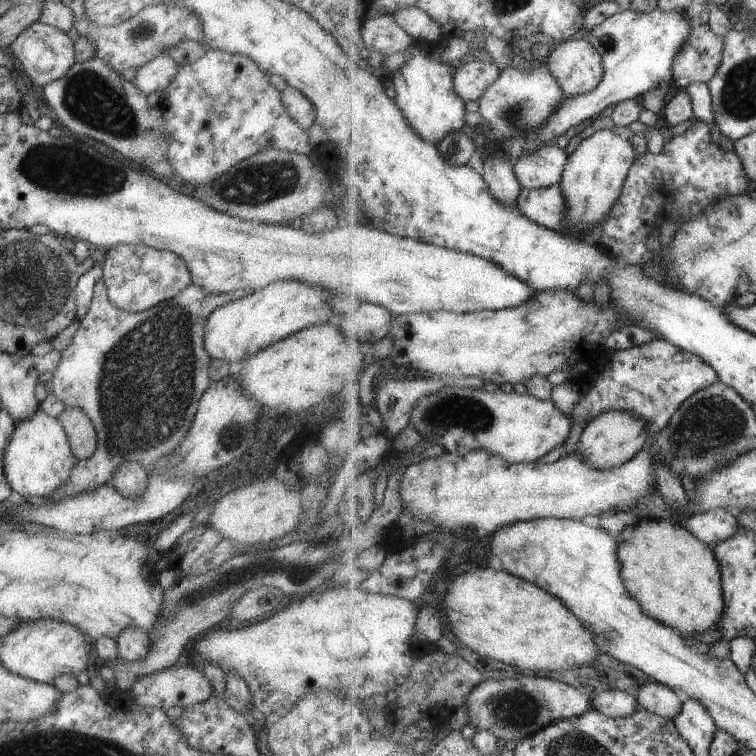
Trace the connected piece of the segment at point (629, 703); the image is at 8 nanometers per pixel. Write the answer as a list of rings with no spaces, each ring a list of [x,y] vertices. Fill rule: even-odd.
[[[609,689],[599,691],[592,700],[592,708],[611,718],[623,718],[639,710],[638,700],[627,691]]]

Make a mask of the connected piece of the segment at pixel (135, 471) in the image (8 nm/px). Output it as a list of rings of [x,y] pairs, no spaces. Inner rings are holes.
[[[123,463],[110,480],[113,488],[124,497],[138,497],[146,491],[148,474],[139,463]]]

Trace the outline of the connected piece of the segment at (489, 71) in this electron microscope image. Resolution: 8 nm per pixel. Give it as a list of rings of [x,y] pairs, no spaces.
[[[475,60],[463,65],[457,65],[454,74],[456,92],[465,100],[478,101],[494,82],[502,70],[497,64]]]

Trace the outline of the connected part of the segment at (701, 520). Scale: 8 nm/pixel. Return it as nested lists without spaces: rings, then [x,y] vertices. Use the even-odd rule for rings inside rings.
[[[711,509],[693,515],[688,521],[681,522],[681,525],[707,544],[729,540],[741,528],[736,513],[727,509]]]

